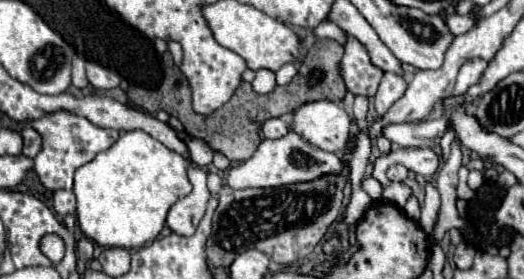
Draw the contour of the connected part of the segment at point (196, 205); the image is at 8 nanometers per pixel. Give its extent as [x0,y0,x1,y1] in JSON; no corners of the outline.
[166,165,210,237]

